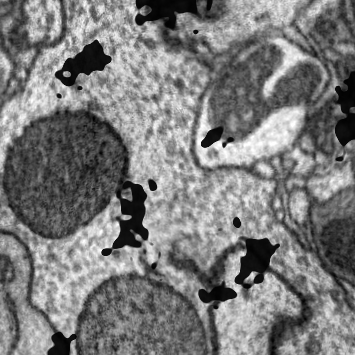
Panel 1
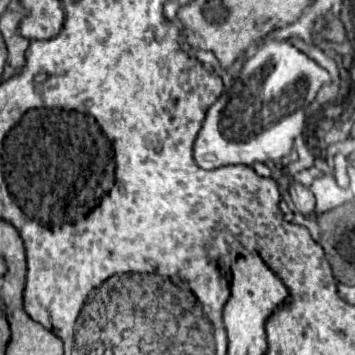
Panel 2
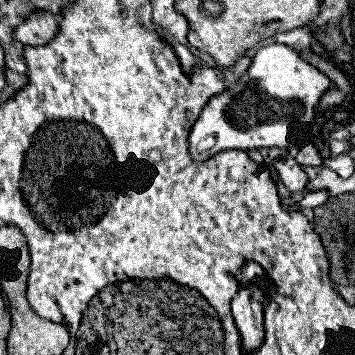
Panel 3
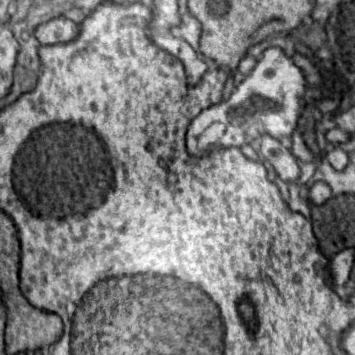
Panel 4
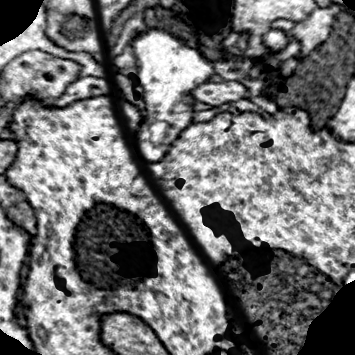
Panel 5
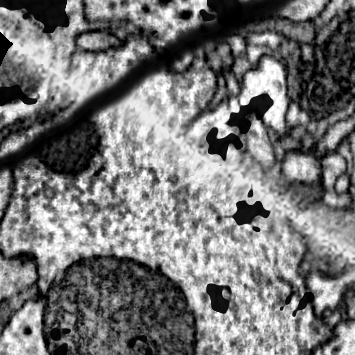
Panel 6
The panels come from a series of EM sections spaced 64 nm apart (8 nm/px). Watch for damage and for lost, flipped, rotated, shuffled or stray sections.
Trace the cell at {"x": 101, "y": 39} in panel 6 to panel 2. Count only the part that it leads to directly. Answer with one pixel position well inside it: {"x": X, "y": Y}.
{"x": 43, "y": 21}

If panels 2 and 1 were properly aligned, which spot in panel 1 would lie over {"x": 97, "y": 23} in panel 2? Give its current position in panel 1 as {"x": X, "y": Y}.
{"x": 88, "y": 27}

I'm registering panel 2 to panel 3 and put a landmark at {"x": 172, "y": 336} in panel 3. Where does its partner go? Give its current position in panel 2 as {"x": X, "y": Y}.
{"x": 168, "y": 338}

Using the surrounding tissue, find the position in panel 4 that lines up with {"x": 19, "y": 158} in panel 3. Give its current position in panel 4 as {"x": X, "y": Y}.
{"x": 7, "y": 153}

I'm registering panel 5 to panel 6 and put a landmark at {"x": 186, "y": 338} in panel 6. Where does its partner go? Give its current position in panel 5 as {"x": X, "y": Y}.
{"x": 298, "y": 264}

